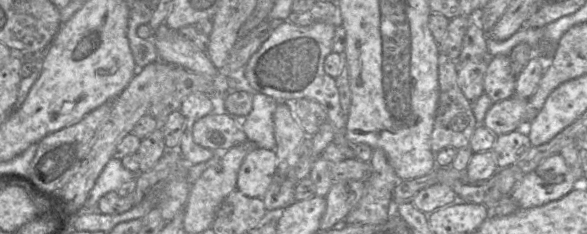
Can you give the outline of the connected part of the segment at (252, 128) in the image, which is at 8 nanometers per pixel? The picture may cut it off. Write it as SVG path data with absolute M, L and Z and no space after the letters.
M253 93L251 112L244 119L238 120L247 140L257 148L275 148L273 114L277 104L273 98L262 93Z

